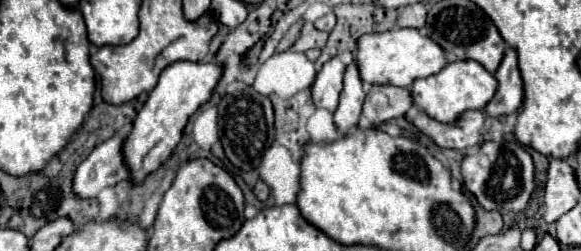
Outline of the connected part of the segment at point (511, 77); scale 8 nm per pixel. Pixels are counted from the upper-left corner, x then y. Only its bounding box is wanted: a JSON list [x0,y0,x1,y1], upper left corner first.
[483,47,523,117]

